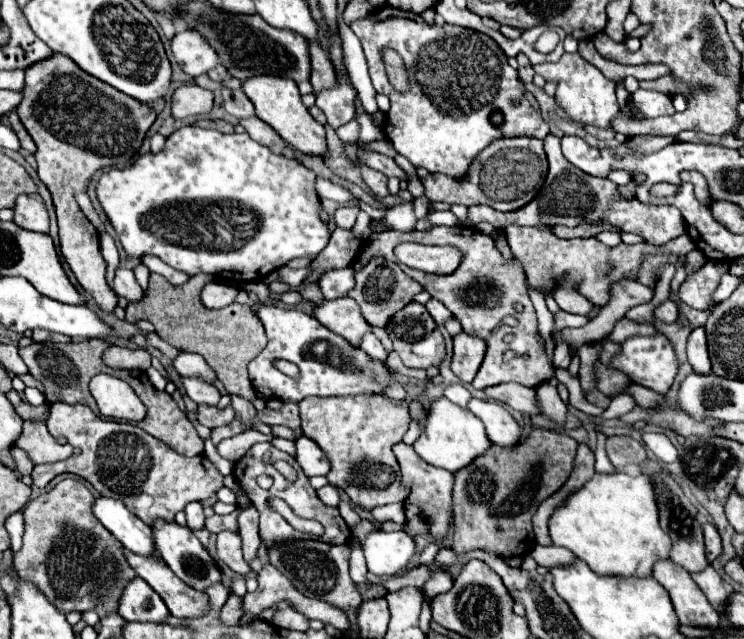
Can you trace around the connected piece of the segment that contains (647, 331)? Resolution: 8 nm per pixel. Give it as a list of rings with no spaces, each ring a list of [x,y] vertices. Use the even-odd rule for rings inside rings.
[[[620,318],[620,320],[616,322],[612,334],[610,334],[610,340],[622,344],[622,342],[624,342],[626,338],[630,338],[630,336],[638,336],[638,334],[650,336],[650,334],[654,334],[654,332],[656,332],[656,328],[654,328],[652,324],[646,324],[646,322],[644,322],[644,324],[638,324],[638,322],[634,322],[634,320]]]

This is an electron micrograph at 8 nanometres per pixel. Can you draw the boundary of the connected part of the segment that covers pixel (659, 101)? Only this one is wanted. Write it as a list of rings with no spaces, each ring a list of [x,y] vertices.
[[[642,88],[636,90],[632,94],[632,102],[636,110],[642,114],[642,118],[656,118],[656,116],[672,115],[676,112],[670,96],[652,90],[642,90]]]

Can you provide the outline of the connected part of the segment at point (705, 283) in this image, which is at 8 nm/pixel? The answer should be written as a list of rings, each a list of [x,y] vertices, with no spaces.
[[[708,260],[698,272],[688,276],[684,284],[678,290],[678,296],[682,302],[686,302],[692,308],[708,310],[712,308],[712,292],[720,284],[722,274],[728,272],[728,264],[720,260]]]

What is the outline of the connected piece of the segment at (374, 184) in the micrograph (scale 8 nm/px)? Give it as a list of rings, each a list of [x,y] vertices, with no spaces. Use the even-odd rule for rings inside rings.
[[[357,158],[356,162],[358,162],[358,166],[360,166],[362,178],[364,178],[364,182],[368,184],[368,188],[370,188],[376,196],[380,196],[380,198],[388,196],[388,186],[386,186],[386,184],[388,184],[388,178],[386,178],[382,172],[376,172],[376,170],[368,168],[366,164],[362,164],[360,158]]]

